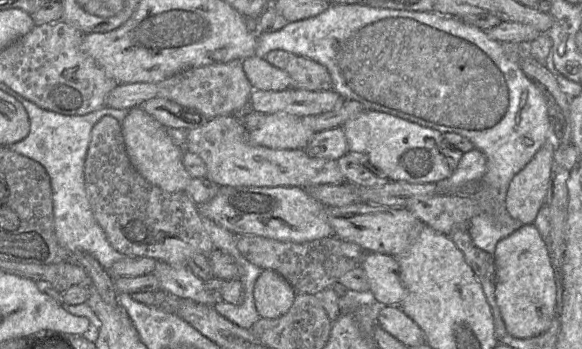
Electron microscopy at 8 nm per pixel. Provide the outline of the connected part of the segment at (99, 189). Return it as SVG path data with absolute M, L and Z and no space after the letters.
M104 116L91 131L84 178L94 217L111 246L122 255L149 257L174 266L185 266L190 257L198 254L209 257L215 250L204 228L199 206L184 192L167 192L151 184L134 168L126 152L122 124L111 116Z

